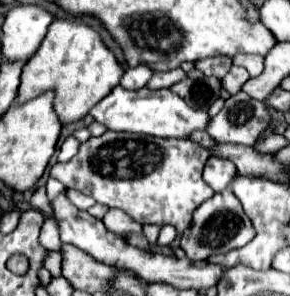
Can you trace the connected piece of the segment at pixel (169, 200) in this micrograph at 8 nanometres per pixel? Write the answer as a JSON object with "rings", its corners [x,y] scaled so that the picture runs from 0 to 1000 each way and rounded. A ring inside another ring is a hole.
{"rings":[[[369,443],[341,463],[314,463],[272,503],[272,517],[231,544],[176,564],[176,598],[203,605],[224,639],[266,639],[334,686],[362,686],[369,699],[397,699],[452,726],[479,753],[534,753],[534,760],[597,760],[624,794],[666,740],[666,713],[734,666],[734,639],[693,605],[693,578],[714,551],[714,503],[659,470],[548,470],[521,456],[466,456],[466,449],[403,449]]]}

